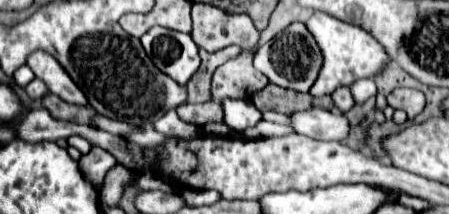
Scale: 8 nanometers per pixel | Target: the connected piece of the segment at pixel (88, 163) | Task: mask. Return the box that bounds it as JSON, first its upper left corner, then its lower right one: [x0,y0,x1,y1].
[79,145,117,189]

